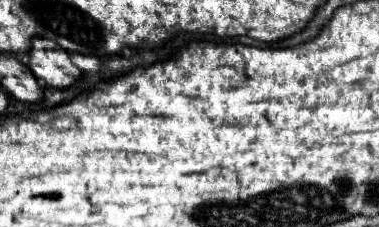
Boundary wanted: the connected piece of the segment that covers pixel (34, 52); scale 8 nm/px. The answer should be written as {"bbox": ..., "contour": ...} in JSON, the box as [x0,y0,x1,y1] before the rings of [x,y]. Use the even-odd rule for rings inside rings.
{"bbox":[27,37,81,87],"contour":[[[35,37],[27,57],[33,75],[51,87],[69,87],[81,77],[81,69],[71,63],[67,51],[51,39]]]}

